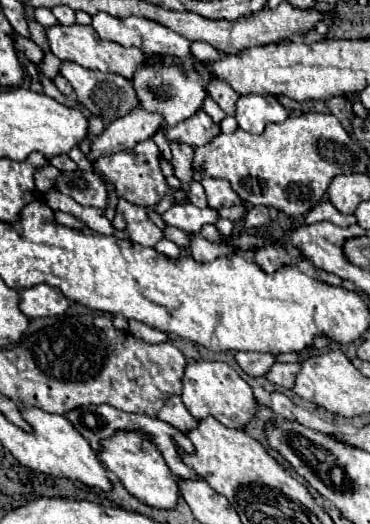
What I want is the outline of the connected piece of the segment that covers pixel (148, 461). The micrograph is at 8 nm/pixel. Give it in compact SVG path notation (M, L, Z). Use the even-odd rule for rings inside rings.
M116 430L110 438L100 440L100 446L102 446L102 450L98 452L100 462L108 472L112 472L122 482L122 486L132 496L136 496L138 500L154 508L176 506L178 500L176 480L168 470L160 450L156 448L156 444L150 440L148 434L144 434L142 430Z

